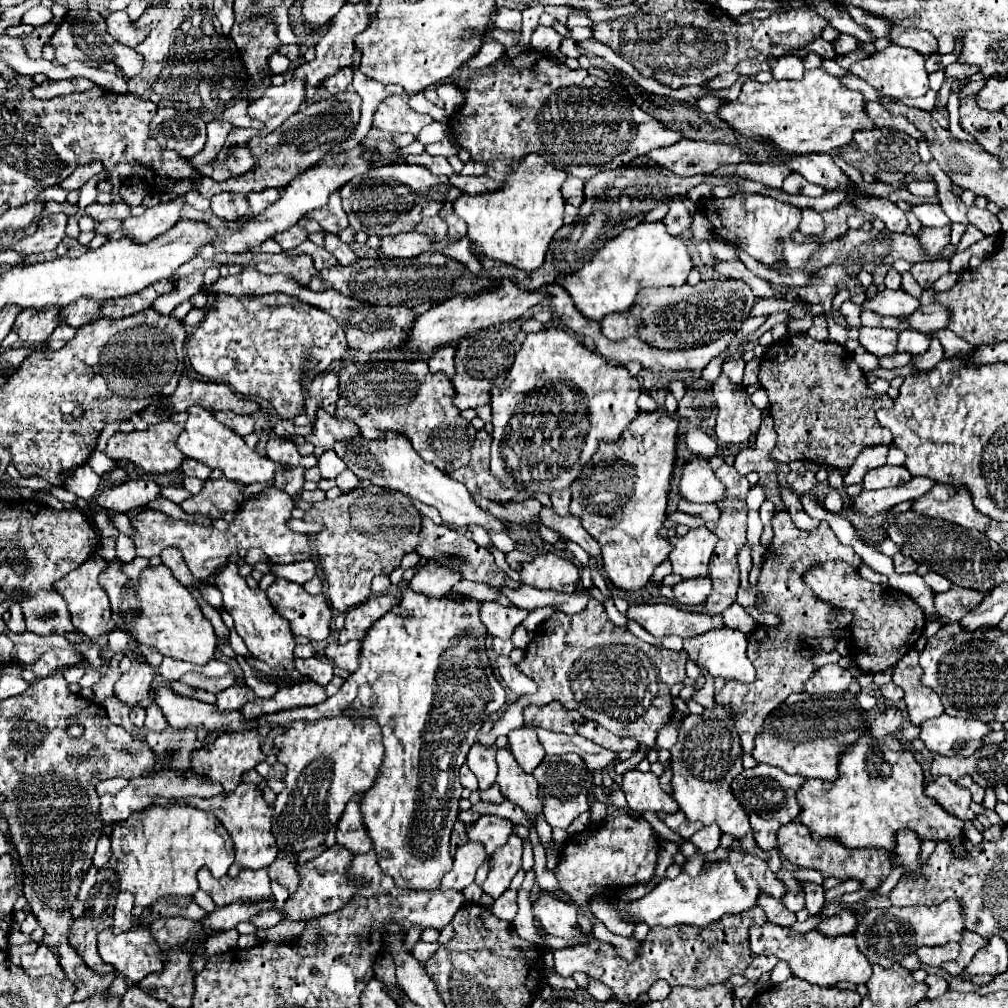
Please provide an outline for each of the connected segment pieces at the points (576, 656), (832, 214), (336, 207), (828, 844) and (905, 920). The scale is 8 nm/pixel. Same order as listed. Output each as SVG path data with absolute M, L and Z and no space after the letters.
M595 597L589 599L581 613L571 617L555 613L539 629L539 641L531 641L525 649L525 659L517 669L537 683L535 695L519 697L489 733L479 733L483 745L495 745L499 735L523 727L523 709L529 705L547 705L559 701L567 709L577 709L583 717L621 737L633 737L641 745L653 749L659 731L671 723L675 705L671 687L685 679L685 651L671 651L649 645L629 633L627 627L617 627Z
M842 203L836 208L824 211L821 213L825 223L825 233L823 235L819 235L819 237L807 237L805 239L805 235L795 231L793 233L793 241L795 243L801 243L801 241L809 241L811 243L811 241L817 241L817 239L825 239L825 241L837 239L837 237L845 235L845 231L849 230L847 219L852 214L855 214L855 212L847 203Z
M337 191L331 193L329 203L327 203L323 209L311 211L311 213L307 213L307 217L319 221L319 225L321 225L323 231L327 231L327 233L337 233L337 231L349 227L349 223L347 223L347 213L345 213L343 207L341 207L341 197L339 197Z
M797 819L779 827L777 847L779 847L781 855L797 867L817 869L825 877L835 875L835 877L859 879L863 883L863 889L867 889L867 891L877 889L891 871L891 853L887 849L849 849L839 839L833 839L833 837L815 839L809 833L809 829L805 829L805 825L801 825Z
M951 899L931 907L871 909L861 917L855 941L861 953L865 953L871 963L891 967L893 963L899 963L905 955L915 953L919 947L935 947L949 941L961 941L965 931L965 907L961 905L961 901Z

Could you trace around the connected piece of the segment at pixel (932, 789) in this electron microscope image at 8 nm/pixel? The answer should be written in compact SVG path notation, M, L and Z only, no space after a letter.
M937 777L925 787L925 795L935 799L947 813L955 815L961 821L975 819L971 811L971 791L957 787L949 777Z

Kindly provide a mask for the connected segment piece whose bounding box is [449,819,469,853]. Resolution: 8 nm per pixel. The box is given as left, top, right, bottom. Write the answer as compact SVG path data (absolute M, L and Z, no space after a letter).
M457 819L455 825L453 825L453 831L451 831L451 843L449 843L451 853L453 853L459 845L463 845L463 843L467 843L467 841L469 841L469 839L467 839L467 833L465 833L465 823L463 823L461 819Z

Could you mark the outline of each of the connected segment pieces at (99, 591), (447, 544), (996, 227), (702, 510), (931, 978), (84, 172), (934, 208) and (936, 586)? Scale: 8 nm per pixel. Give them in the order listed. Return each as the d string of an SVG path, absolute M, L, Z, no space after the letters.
M95 555L95 559L85 561L81 567L71 571L69 575L65 575L57 583L57 591L65 597L65 601L69 605L69 611L71 611L71 617L73 617L73 625L79 631L83 631L85 635L91 635L91 637L105 635L105 633L109 633L113 629L109 599L107 599L105 589L99 583L99 575L105 571L105 567L107 567L107 561L101 555Z
M423 517L423 527L421 527L421 545L417 547L419 557L427 559L427 561L435 561L443 567L451 567L451 569L459 569L459 573L463 575L463 579L469 581L479 581L479 583L487 583L491 587L505 587L509 575L503 573L495 561L493 555L479 547L473 539L469 539L465 533L453 531L447 525L435 525L431 519Z
M969 207L969 223L975 225L979 231L985 235L997 235L1001 231L1001 223L997 215L993 215L989 209L979 209L979 207Z
M685 499L679 501L679 511L687 513L687 515L695 515L701 517L705 523L715 523L719 517L719 509L715 503L689 503Z
M927 975L925 983L927 983L927 987L929 987L929 999L941 997L941 995L949 989L949 987L947 987L947 983L945 983L939 975Z
M101 163L81 165L81 167L77 167L77 169L73 171L71 177L67 177L67 179L61 183L61 187L63 187L65 191L77 191L77 189L81 189L93 175L97 175L97 173L101 173L101 171L103 171L103 169L101 169Z
M923 203L913 207L913 213L917 215L917 219L925 225L925 227L947 227L951 225L949 217L943 213L941 205L933 205L933 203Z
M927 573L925 577L925 583L935 591L935 593L941 593L941 591L949 591L951 589L951 581L949 579L945 579L945 577L941 577L939 573Z

